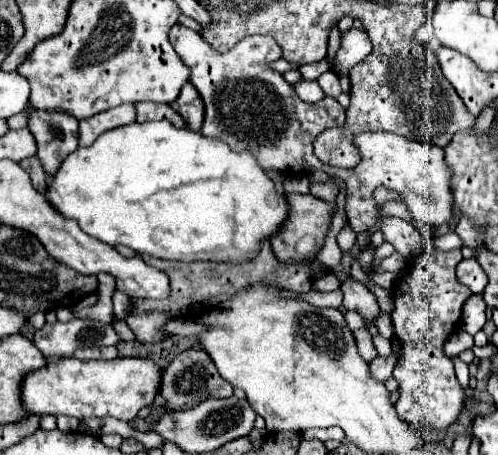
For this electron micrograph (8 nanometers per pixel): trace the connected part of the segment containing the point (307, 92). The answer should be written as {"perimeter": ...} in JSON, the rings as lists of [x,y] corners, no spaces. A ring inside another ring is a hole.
{"perimeter":[[[302,79],[300,83],[294,85],[294,89],[296,89],[298,97],[302,101],[308,101],[308,103],[316,103],[316,101],[320,101],[324,97],[324,91],[318,85],[318,81],[306,81],[306,79]]]}

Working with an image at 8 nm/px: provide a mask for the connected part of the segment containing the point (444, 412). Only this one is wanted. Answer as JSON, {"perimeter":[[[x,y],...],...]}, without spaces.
{"perimeter":[[[460,249],[446,253],[426,251],[408,265],[406,277],[394,287],[394,335],[402,341],[404,351],[394,369],[394,379],[400,383],[400,399],[396,403],[396,413],[400,419],[408,421],[412,429],[418,429],[426,435],[440,435],[452,427],[464,405],[466,395],[460,387],[454,363],[444,355],[442,345],[456,331],[460,323],[460,313],[464,301],[470,297],[470,291],[458,283],[456,265],[462,261]]]}

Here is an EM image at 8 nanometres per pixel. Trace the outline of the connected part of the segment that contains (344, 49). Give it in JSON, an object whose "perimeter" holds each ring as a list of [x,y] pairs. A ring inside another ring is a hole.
{"perimeter":[[[348,29],[340,37],[340,49],[336,53],[336,71],[338,75],[348,75],[348,69],[360,63],[366,55],[370,55],[372,45],[368,35],[362,29]]]}

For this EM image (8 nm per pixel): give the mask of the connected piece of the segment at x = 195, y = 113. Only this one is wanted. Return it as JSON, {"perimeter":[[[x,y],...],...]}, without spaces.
{"perimeter":[[[184,85],[178,99],[172,103],[172,109],[180,113],[180,117],[186,121],[186,129],[200,131],[202,121],[204,121],[204,105],[198,95],[198,91],[192,85]]]}

